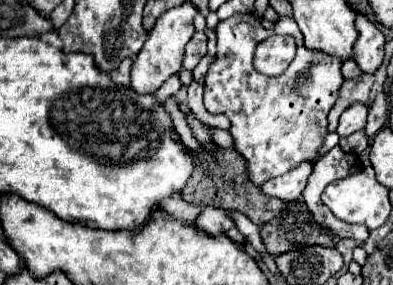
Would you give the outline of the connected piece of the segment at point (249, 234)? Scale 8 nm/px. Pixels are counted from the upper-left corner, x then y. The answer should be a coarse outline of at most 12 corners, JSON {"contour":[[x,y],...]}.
{"contour":[[225,210],[257,252],[267,253],[259,226],[240,212]]}

